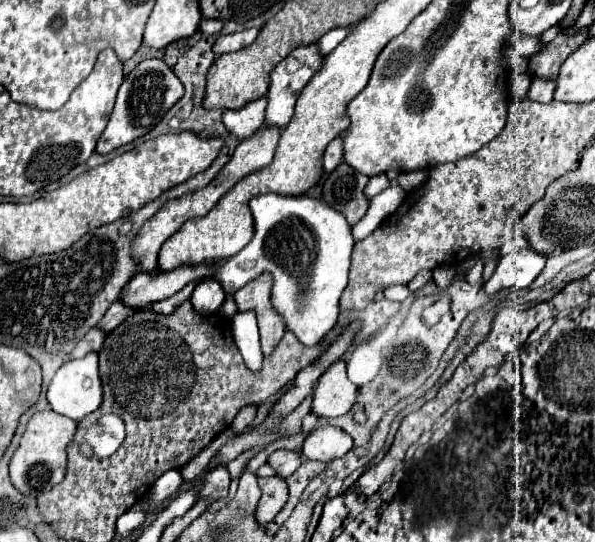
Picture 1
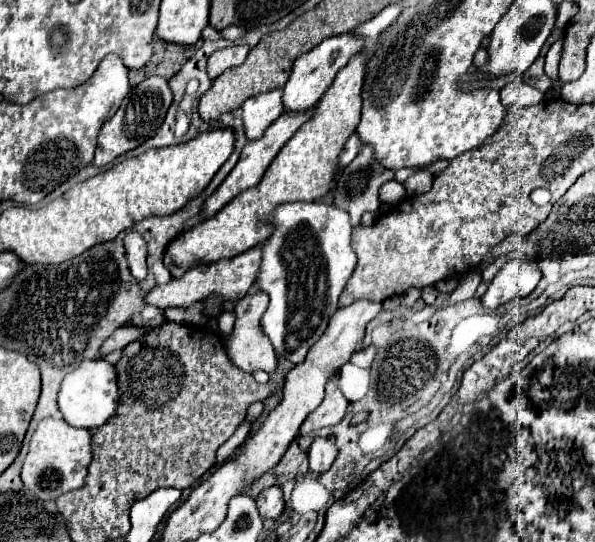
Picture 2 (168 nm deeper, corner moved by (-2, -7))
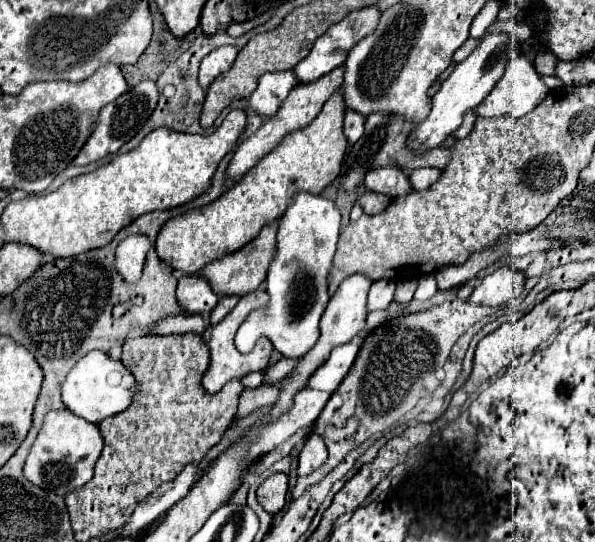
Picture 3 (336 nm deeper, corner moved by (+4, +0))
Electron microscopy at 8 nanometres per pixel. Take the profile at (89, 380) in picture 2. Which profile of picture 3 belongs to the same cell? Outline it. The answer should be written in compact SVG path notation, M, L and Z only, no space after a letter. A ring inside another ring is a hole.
M91 351L85 357L81 357L73 365L61 387L65 407L89 423L101 423L105 417L125 411L131 405L133 393L135 393L133 375L123 367L121 361L109 359L107 353L103 351Z

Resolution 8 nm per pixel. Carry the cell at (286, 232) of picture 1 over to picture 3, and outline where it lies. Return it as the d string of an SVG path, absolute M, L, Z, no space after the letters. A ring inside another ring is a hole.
M297 193L283 213L277 229L277 247L267 271L269 303L255 309L237 331L235 347L249 353L259 337L271 339L283 357L303 357L319 337L319 319L329 303L329 273L333 267L341 213L331 199L311 193Z

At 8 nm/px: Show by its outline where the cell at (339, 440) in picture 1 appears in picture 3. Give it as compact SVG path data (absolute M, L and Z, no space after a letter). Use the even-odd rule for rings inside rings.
M309 435L303 451L299 453L299 467L297 473L299 477L313 473L317 467L321 467L327 459L327 447L319 435Z

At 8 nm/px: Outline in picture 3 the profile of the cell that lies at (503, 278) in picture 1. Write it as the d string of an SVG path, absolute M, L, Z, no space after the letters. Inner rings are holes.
M499 267L487 275L471 293L469 301L475 305L499 307L521 295L525 285L525 273L517 267Z

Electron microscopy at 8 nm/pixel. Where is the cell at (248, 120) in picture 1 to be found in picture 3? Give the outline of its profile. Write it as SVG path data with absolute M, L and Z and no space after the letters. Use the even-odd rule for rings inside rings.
M277 71L267 73L259 79L255 93L247 99L249 107L263 117L271 117L277 113L281 101L293 89L293 71Z

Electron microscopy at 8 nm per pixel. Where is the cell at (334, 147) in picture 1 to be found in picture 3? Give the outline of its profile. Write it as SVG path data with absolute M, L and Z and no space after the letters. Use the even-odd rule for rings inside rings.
M347 109L347 113L345 113L345 129L343 129L343 133L345 133L345 137L347 137L347 141L349 141L351 145L357 143L359 137L363 135L363 125L365 125L365 119L359 117L359 113L353 113L351 109Z

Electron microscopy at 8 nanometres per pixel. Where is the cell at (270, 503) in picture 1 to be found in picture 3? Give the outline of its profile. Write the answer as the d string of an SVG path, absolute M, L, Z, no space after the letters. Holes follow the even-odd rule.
M275 473L267 477L257 489L257 499L267 513L281 511L285 505L285 495L287 495L287 475L285 473Z

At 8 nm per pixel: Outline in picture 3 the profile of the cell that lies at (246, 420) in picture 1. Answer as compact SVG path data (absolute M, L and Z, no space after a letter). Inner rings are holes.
M283 357L279 363L275 363L273 367L269 367L267 373L265 373L265 377L263 377L263 383L265 385L275 385L281 379L285 379L289 375L289 369L293 367L293 361L297 361L297 359L285 359Z

